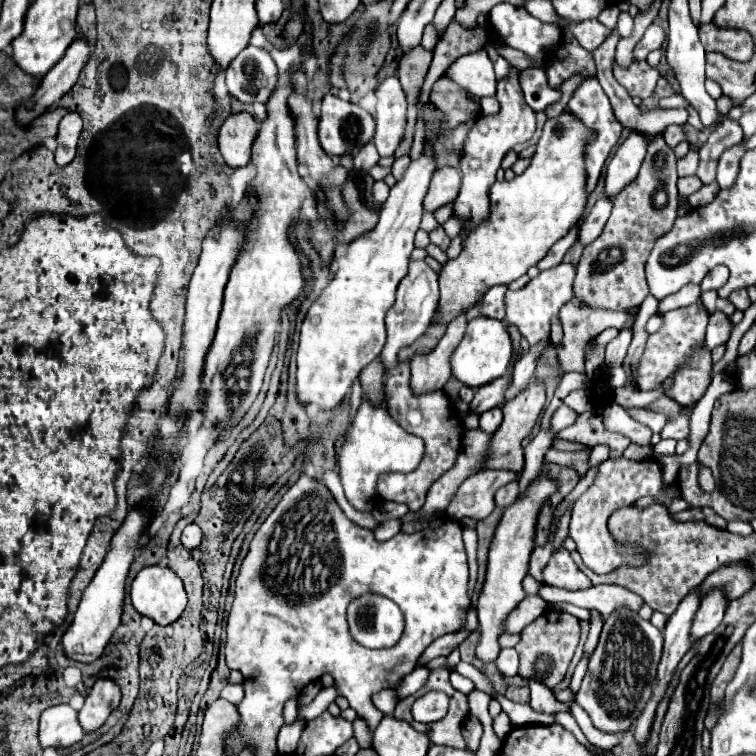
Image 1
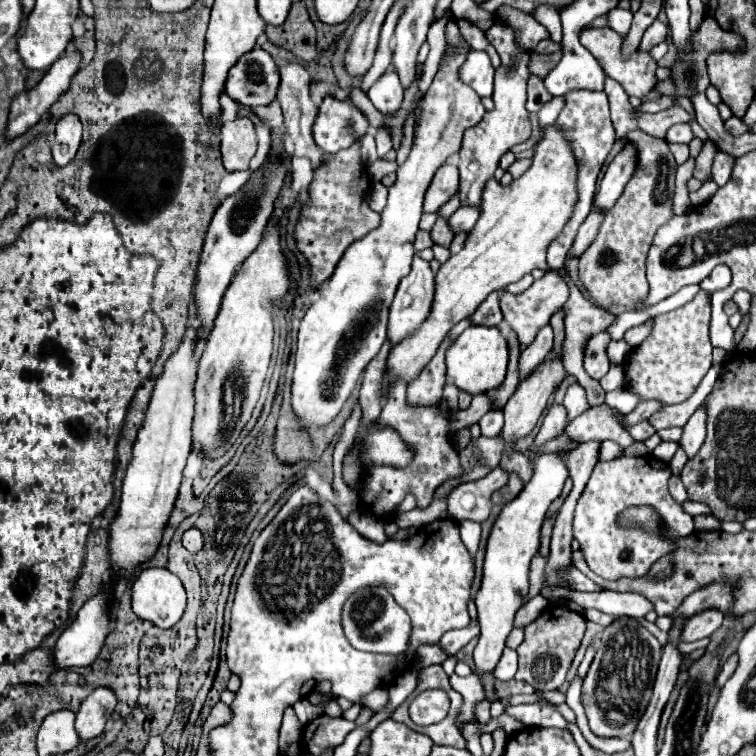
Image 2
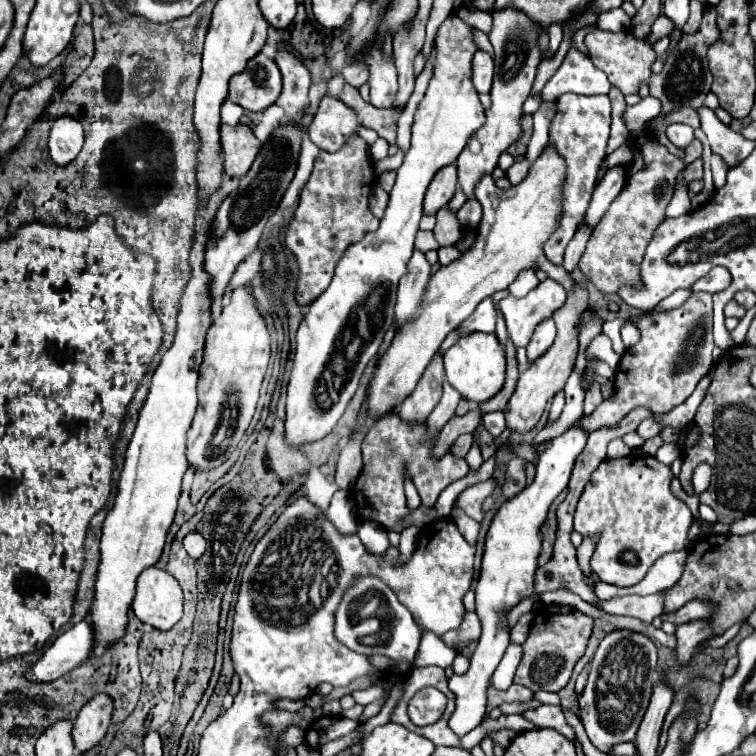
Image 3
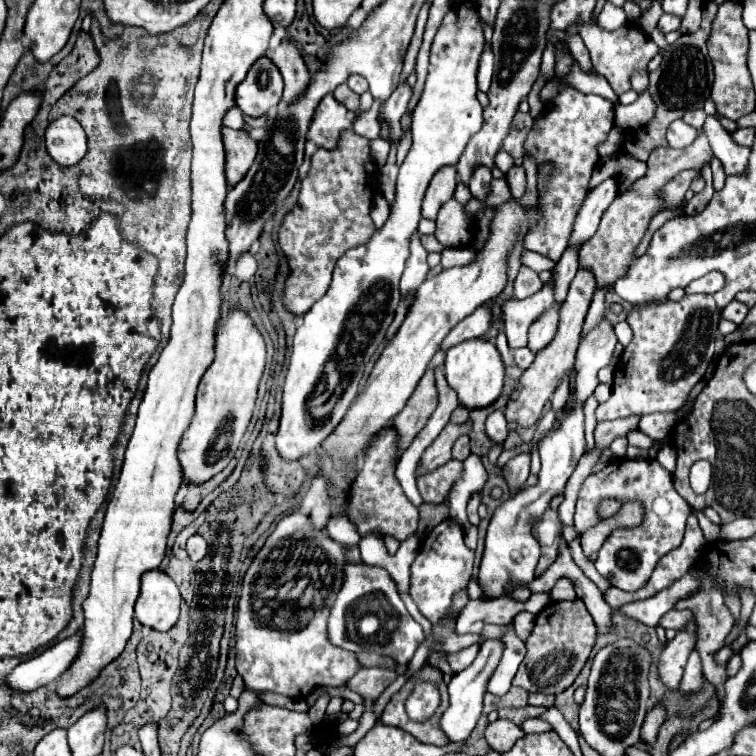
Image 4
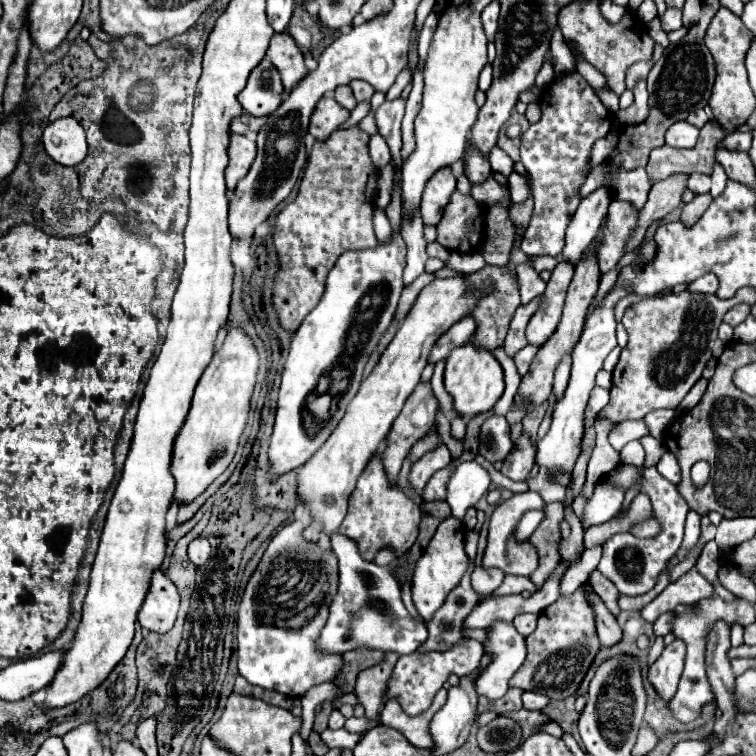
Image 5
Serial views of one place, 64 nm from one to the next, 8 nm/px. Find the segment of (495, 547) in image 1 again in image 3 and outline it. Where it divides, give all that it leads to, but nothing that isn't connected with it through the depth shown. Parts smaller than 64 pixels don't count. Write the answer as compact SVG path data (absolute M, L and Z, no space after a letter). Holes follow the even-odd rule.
M576 420L562 436L548 440L544 452L540 454L534 482L528 488L524 488L518 496L506 500L502 508L498 508L490 524L490 530L486 534L480 580L476 586L476 612L482 620L482 636L472 654L468 672L460 676L454 674L448 684L448 688L456 696L456 708L448 718L448 726L460 738L474 730L486 714L486 690L490 686L490 678L496 666L500 664L504 650L510 644L510 632L506 628L508 612L520 600L534 594L534 572L538 568L536 562L540 556L540 526L544 524L548 508L554 502L554 498L568 486L570 472L574 468L578 454L584 450L586 440L588 434L582 430L580 420Z

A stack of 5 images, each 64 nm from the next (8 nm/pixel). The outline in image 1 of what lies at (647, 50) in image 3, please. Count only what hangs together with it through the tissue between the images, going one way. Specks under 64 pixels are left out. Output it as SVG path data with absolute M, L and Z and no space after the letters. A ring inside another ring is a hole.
M586 20L586 22L578 22L572 24L572 32L579 44L588 51L598 48L612 32L610 28L598 24L596 20ZM634 60L628 68L622 68L614 63L612 66L614 78L628 90L630 96L648 98L654 92L658 80L658 68L650 66L646 60Z

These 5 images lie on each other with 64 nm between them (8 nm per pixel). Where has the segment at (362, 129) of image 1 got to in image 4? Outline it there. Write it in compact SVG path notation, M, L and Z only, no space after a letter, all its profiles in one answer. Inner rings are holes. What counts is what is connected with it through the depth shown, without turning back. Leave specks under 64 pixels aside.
M326 94L320 100L314 118L310 122L308 140L312 140L316 146L330 150L336 146L340 132L354 124L354 118L356 118L354 112L350 112L346 106L336 102L332 94Z

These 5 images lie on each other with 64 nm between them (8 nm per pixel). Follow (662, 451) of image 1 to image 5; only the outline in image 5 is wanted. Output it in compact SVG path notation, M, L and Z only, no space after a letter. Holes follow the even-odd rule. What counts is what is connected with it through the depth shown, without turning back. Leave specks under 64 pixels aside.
M666 452L666 454L660 458L660 462L656 464L656 468L658 468L660 474L662 474L668 482L672 482L674 486L678 486L678 484L682 482L680 466L678 466L678 462L676 462L676 456L672 456L672 452Z

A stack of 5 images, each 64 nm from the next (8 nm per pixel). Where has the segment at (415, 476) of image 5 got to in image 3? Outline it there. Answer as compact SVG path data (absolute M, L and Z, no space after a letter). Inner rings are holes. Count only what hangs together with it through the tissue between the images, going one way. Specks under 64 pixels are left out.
M472 410L468 412L466 416L454 416L442 430L440 430L440 436L436 438L434 442L434 448L432 448L432 456L434 458L442 458L450 446L454 444L454 440L460 436L460 434L466 434L466 432L474 432L476 426L480 422L480 414L478 410Z

